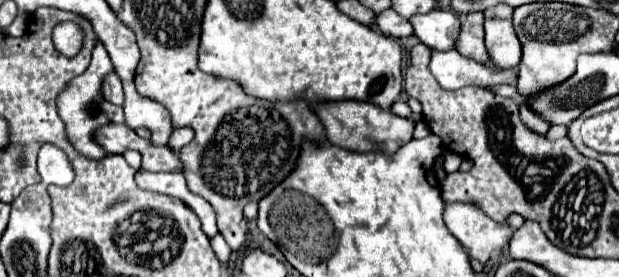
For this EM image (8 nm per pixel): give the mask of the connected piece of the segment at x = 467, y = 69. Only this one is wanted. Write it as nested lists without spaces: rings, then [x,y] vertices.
[[[433,50],[431,72],[445,90],[459,90],[465,86],[487,88],[495,84],[517,84],[515,70],[499,70],[489,64],[479,64],[471,58],[461,56],[457,50]]]

